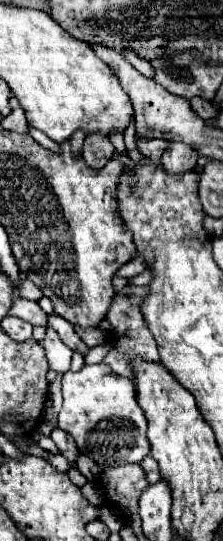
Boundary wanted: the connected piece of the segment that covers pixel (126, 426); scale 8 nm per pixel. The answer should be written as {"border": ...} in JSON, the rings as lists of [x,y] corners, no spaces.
{"border":[[[83,365],[81,371],[67,371],[63,383],[63,407],[59,411],[59,427],[69,433],[79,451],[103,467],[123,467],[139,463],[149,455],[147,419],[137,405],[137,391],[131,379],[109,369],[109,365]]]}

